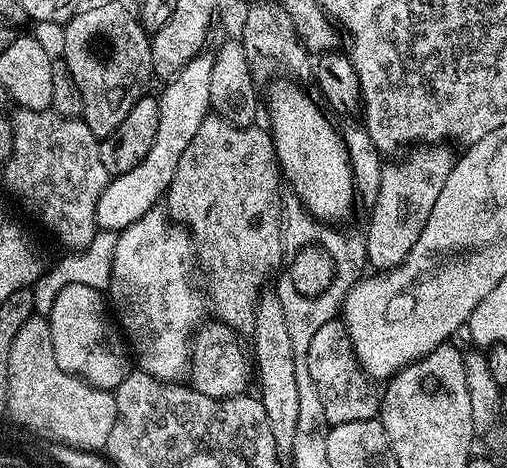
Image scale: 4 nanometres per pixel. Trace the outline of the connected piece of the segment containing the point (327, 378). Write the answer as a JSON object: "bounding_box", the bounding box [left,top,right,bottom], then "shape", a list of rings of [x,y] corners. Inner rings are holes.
{"bounding_box":[308,320,380,427],"shape":[[[333,320],[318,328],[318,333],[314,335],[314,340],[310,344],[308,363],[310,377],[318,387],[318,397],[322,400],[329,427],[351,421],[370,421],[379,415],[380,398],[372,398],[373,383],[356,358],[343,321]]]}

